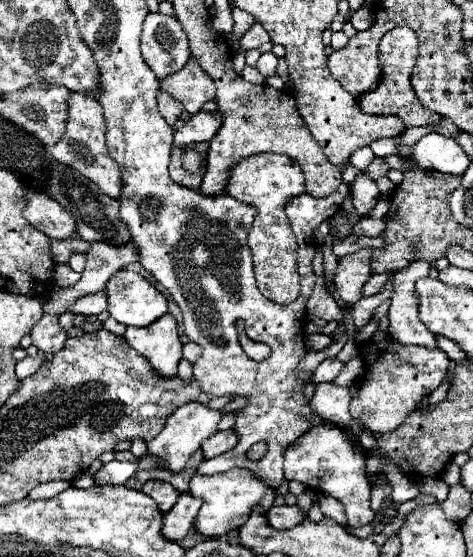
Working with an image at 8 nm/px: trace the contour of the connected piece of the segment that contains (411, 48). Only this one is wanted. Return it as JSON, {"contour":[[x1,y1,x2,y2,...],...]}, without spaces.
{"contour":[[396,28,388,34,384,34,384,38,380,40,380,62,382,62,382,80,380,82,382,84,378,86,378,90,362,94,358,98,360,108,368,114,394,114,394,116,402,118,406,126,428,126,428,124,438,122,440,114,424,108,412,90,410,74,412,74,416,58,418,58,418,42,416,42,416,34,410,28]]}

